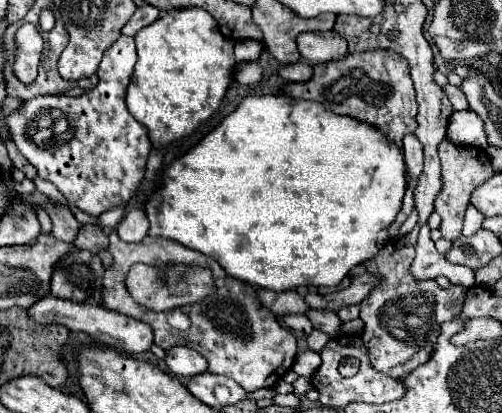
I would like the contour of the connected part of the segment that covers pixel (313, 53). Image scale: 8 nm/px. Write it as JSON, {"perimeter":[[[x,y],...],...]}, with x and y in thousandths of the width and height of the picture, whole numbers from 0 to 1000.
{"perimeter":[[[665,73],[657,77],[606,77],[594,87],[594,121],[618,155],[641,155],[653,145],[681,140],[693,116],[689,97]]]}

